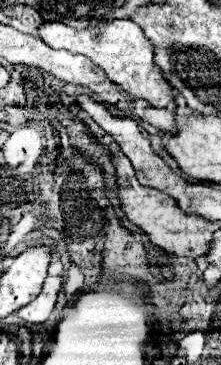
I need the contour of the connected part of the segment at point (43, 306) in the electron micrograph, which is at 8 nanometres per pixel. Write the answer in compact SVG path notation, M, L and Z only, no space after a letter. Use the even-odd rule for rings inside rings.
M48 276L44 286L42 286L42 292L30 304L22 306L18 310L18 316L24 322L28 322L28 324L42 324L42 322L46 322L48 316L54 310L54 304L56 304L60 288L62 288L62 276Z

